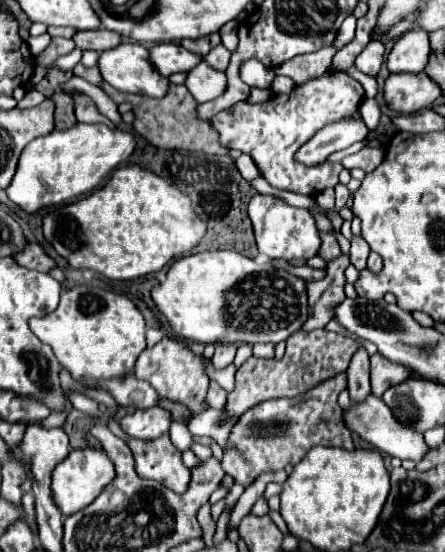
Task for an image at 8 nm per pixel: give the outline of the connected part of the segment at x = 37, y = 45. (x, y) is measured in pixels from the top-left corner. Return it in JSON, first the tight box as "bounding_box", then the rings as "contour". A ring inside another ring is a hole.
{"bounding_box":[27,32,51,55],"contour":[[[46,32],[37,37],[30,37],[27,41],[32,55],[38,55],[44,51],[51,42],[51,36]]]}

